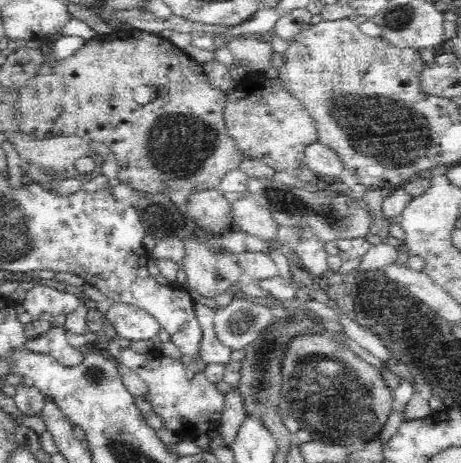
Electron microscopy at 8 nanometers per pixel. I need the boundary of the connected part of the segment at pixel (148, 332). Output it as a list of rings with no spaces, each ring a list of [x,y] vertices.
[[[112,303],[106,306],[108,320],[118,331],[119,338],[128,340],[157,340],[161,326],[158,321],[144,310]]]

